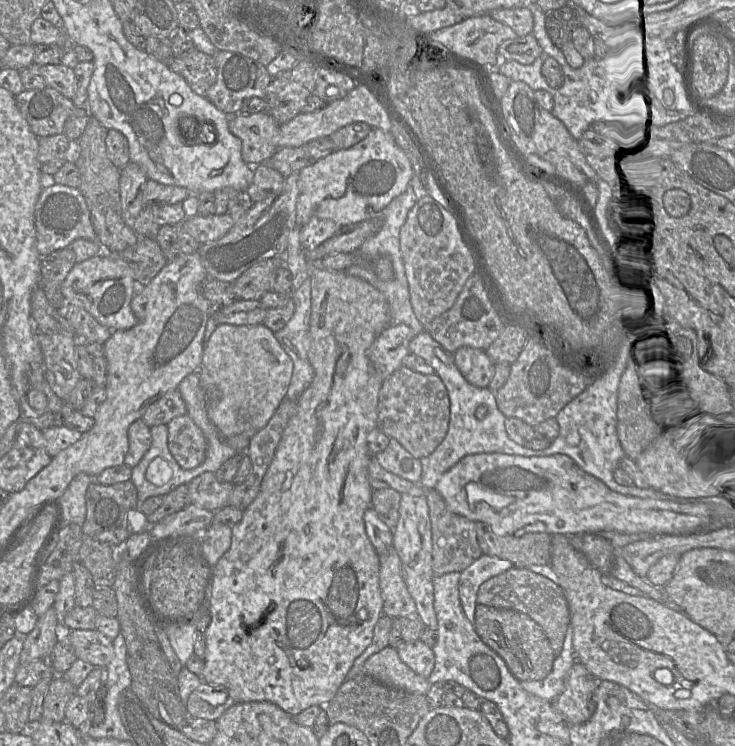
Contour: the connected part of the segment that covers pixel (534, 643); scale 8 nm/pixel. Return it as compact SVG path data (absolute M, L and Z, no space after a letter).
M477 604L474 628L480 639L505 661L518 681L542 680L551 672L555 653L543 629L528 615Z

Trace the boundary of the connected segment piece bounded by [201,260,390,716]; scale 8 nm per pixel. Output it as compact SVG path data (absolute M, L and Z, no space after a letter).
M322 260L308 261L308 275L311 281L311 316L310 316L310 328L309 328L309 340L310 346L308 351L309 361L314 369L314 378L309 386L301 393L297 399L297 410L296 413L289 420L287 427L285 428L281 440L276 449L274 458L263 477L260 490L253 502L243 511L242 519L232 526L232 537L231 546L227 552L219 559L215 567L212 568L212 589L209 601L209 611L211 614L211 622L206 629L204 636L206 640L206 654L204 658L204 669L201 675L203 682L206 682L212 686L223 686L225 687L235 703L245 702L260 702L267 701L279 706L286 713L291 716L296 716L303 710L311 706L325 707L336 695L341 685L346 681L347 675L352 668L355 660L370 646L374 636L374 627L380 617L383 614L383 600L381 597L381 591L379 588L379 569L380 569L380 557L374 549L372 543L367 537L364 524L364 513L371 507L372 488L368 480L368 465L371 459L371 453L367 445L367 436L370 432L377 428L377 416L378 416L378 395L381 389L383 380L375 370L373 364L368 358L368 350L376 338L381 332L390 325L390 308L386 297L374 286L367 281L351 276L346 271L328 271L322 267Z

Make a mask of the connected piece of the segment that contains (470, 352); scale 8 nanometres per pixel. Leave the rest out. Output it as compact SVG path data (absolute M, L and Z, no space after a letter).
M464 346L454 353L454 361L469 383L479 388L489 386L495 374L495 364L486 351Z

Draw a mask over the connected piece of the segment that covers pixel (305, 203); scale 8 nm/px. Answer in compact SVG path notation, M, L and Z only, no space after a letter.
M372 128L368 136L351 148L335 150L330 155L299 171L299 196L296 203L296 225L303 227L312 217L332 220L340 226L379 218L381 212L395 197L407 189L414 173L405 152L395 143L392 135L379 128Z

